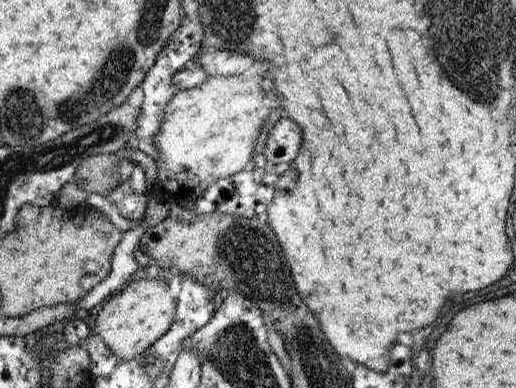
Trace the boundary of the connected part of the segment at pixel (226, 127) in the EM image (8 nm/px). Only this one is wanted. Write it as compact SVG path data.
M265 73L246 79L238 79L238 75L211 76L198 86L178 90L167 104L161 129L154 137L160 155L153 158L158 167L158 178L149 185L150 196L187 207L199 199L216 179L250 168L257 135L261 135L261 131L268 128L271 119L279 114L278 107L272 102L266 107L264 105L265 90L261 84L264 78Z

